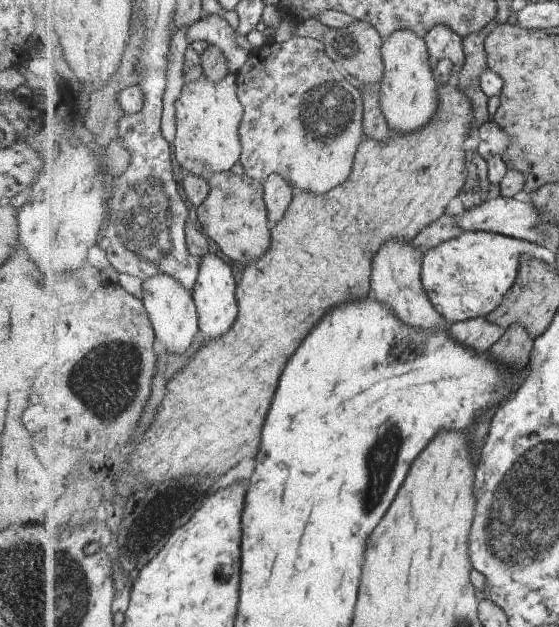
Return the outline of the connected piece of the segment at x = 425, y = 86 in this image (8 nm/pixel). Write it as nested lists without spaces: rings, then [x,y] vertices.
[[[398,29],[384,42],[382,56],[386,68],[380,98],[391,131],[414,132],[432,122],[440,104],[439,82],[432,68],[426,38],[410,29]]]

